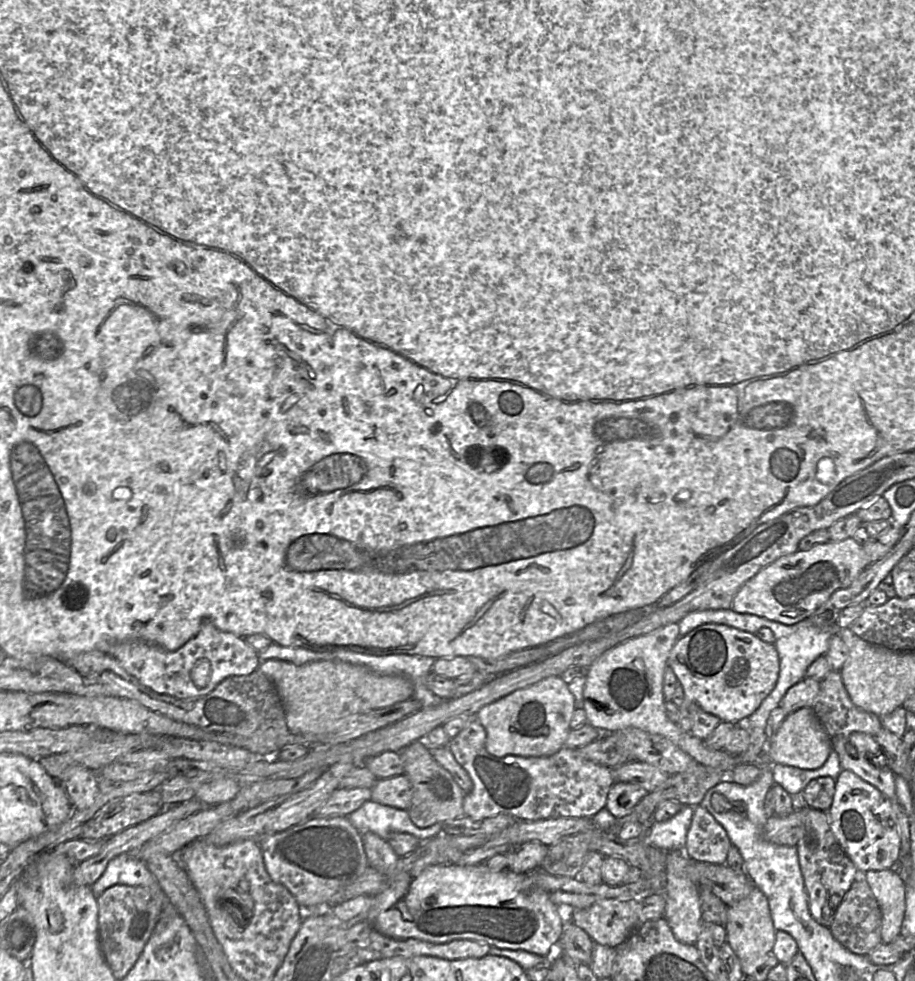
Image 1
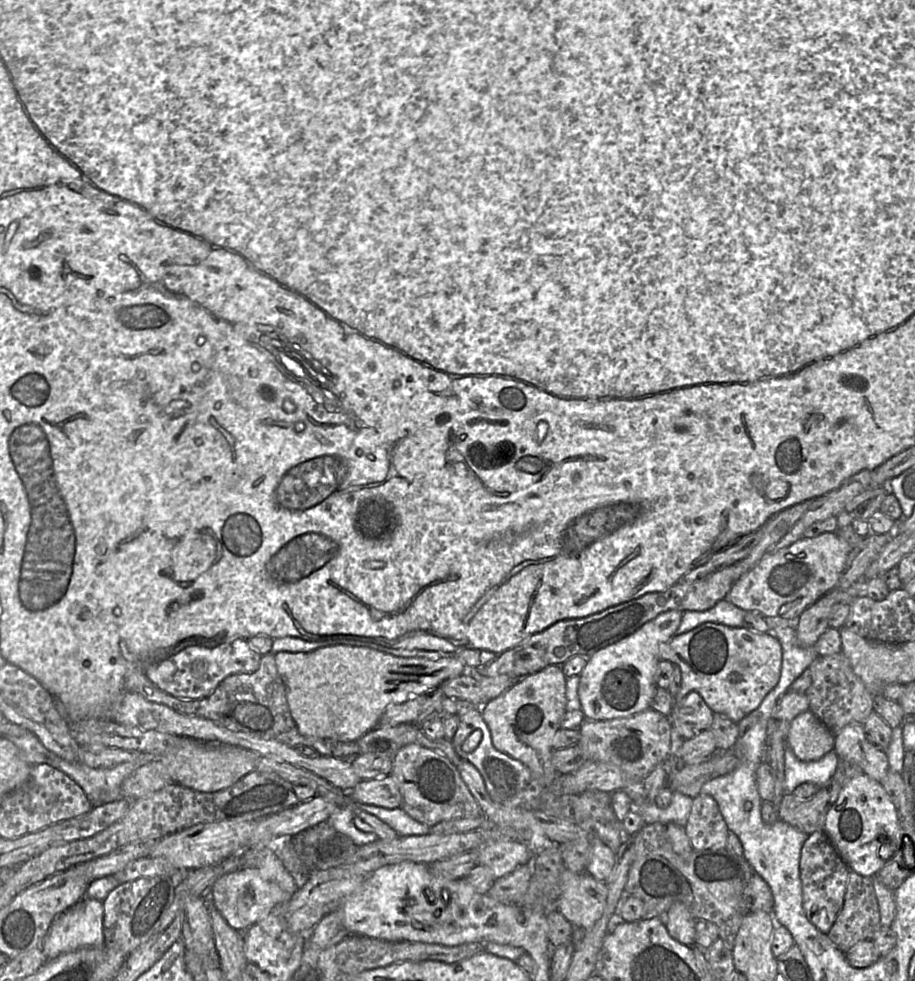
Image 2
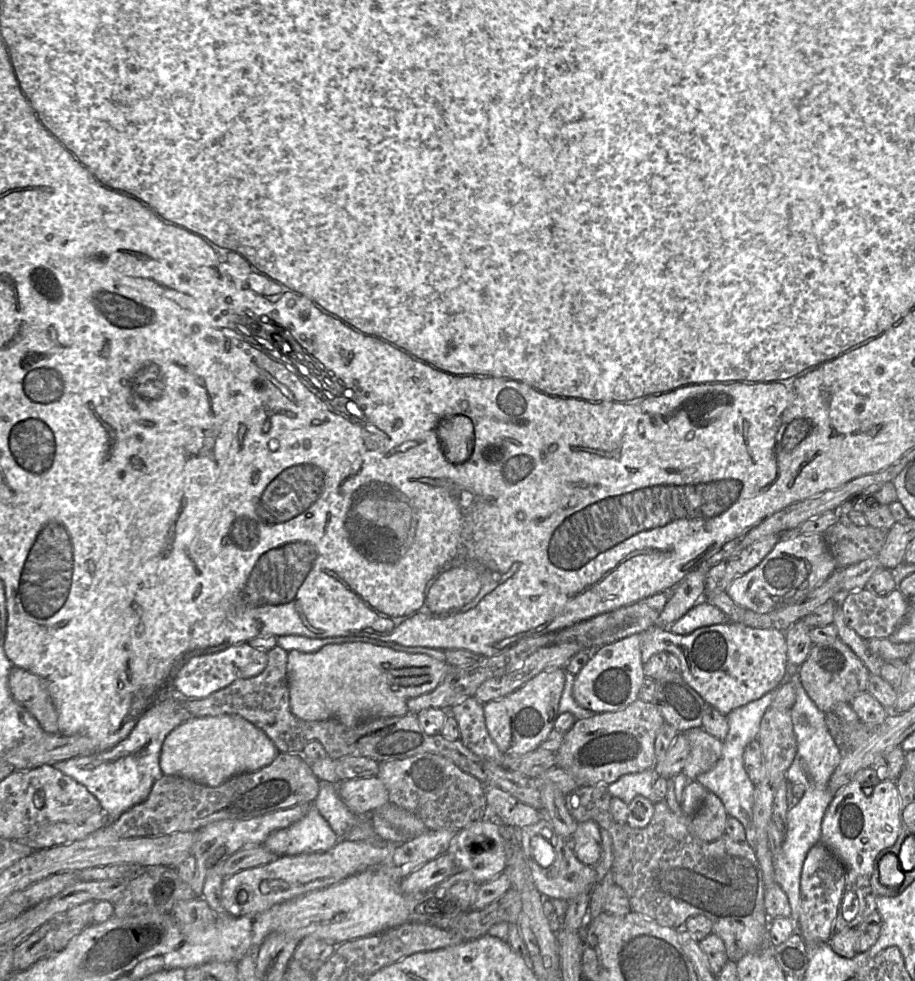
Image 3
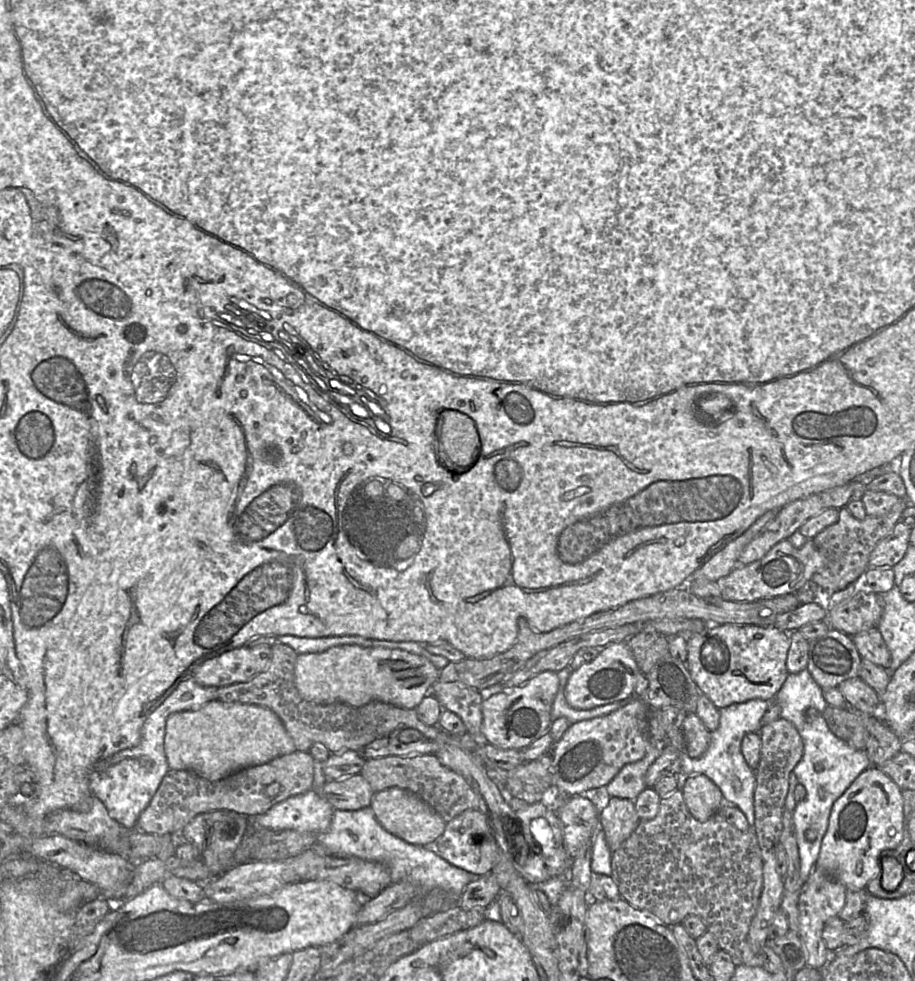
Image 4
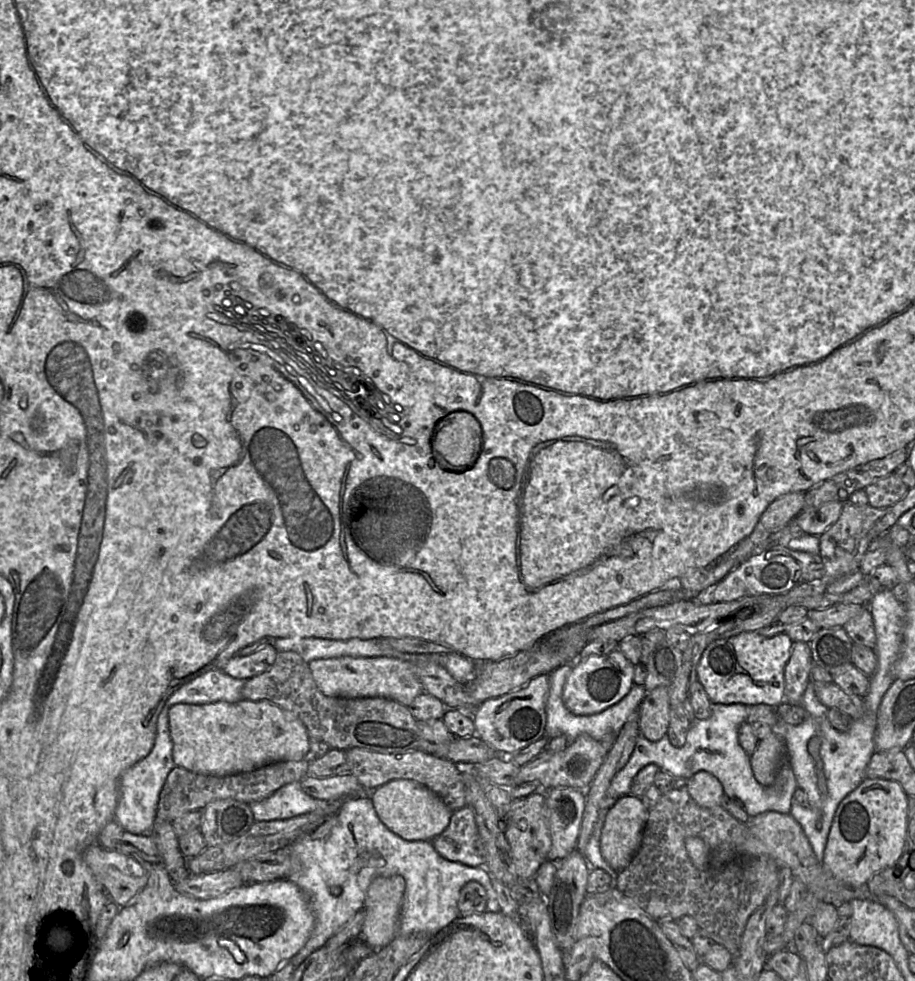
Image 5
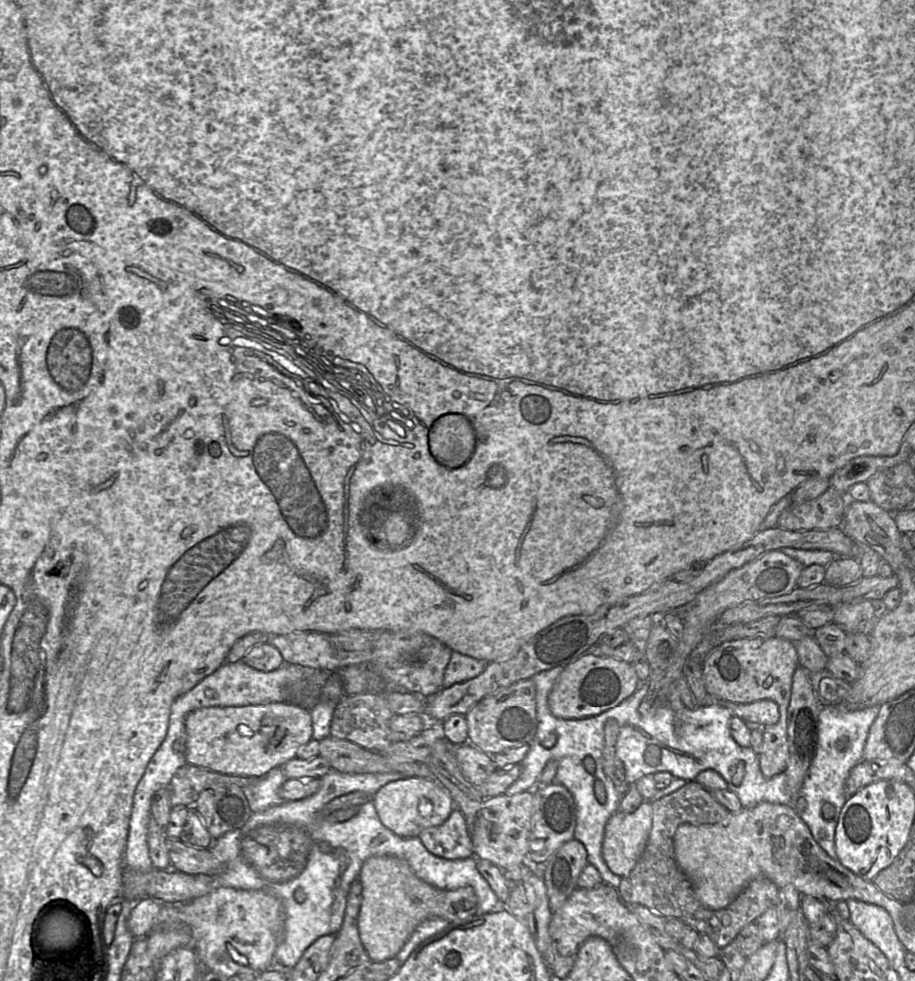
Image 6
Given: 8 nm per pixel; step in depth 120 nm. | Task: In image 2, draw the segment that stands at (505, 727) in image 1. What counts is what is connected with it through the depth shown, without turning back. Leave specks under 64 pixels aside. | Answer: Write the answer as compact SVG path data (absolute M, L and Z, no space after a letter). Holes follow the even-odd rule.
M552 665L516 680L500 696L481 707L492 744L500 752L526 765L542 786L549 786L558 773L552 765L552 740L566 710L566 676L562 666Z

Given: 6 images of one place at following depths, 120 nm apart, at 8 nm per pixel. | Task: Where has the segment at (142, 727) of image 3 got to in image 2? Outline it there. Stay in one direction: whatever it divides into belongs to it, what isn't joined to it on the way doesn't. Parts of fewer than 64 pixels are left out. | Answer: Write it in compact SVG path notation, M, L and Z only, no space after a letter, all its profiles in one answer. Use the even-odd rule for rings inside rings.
M49 761L53 766L78 783L94 805L123 799L121 785L126 777L141 765L124 762L113 768L91 768L81 762Z

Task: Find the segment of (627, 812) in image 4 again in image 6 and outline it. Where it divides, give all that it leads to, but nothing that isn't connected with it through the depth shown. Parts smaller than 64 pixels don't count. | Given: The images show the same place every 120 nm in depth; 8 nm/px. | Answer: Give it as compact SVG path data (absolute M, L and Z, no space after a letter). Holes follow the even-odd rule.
M644 800L634 812L619 810L606 823L602 856L608 868L621 878L631 873L646 848L652 813L652 802Z

